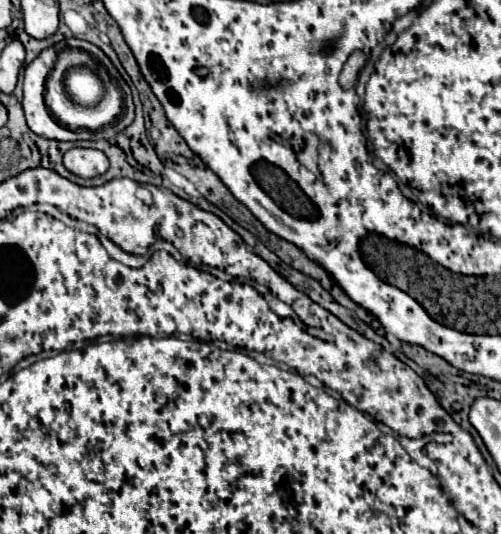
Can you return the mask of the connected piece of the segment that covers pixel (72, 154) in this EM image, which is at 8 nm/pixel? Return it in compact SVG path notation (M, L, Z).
M72 147L64 153L64 167L80 177L96 177L108 169L108 157L98 149Z

